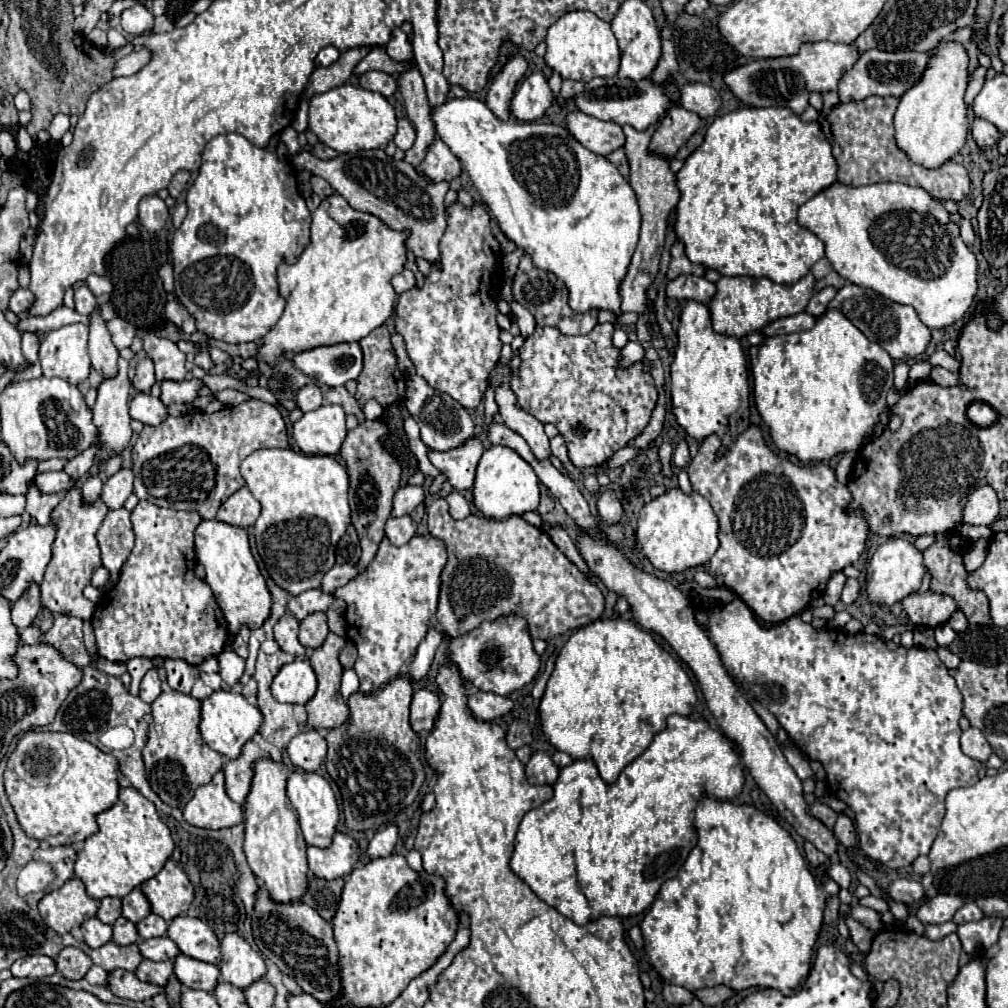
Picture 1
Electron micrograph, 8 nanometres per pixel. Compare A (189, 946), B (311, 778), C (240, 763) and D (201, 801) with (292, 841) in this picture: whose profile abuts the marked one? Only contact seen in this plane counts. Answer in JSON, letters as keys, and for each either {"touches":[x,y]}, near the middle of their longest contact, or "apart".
{"A":"apart","B":{"touches":[295,810]},"C":{"touches":[252,775]},"D":{"touches":[243,813]}}

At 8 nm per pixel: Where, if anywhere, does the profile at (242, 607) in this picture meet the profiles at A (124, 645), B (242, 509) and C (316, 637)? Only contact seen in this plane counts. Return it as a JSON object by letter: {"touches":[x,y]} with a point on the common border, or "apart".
{"A":{"touches":[217,604]},"B":{"touches":[230,523]},"C":"apart"}

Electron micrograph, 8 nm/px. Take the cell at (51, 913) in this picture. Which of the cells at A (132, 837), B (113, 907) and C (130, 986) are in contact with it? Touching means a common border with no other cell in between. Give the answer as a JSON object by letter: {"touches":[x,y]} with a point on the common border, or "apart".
{"A":{"touches":[86,889]},"B":{"touches":[97,908]},"C":"apart"}

